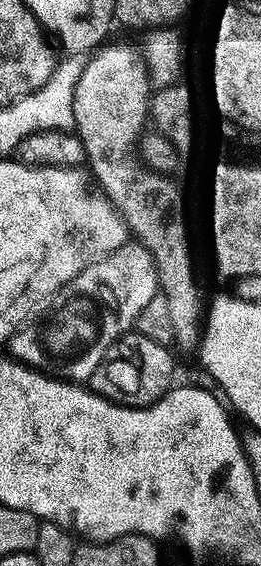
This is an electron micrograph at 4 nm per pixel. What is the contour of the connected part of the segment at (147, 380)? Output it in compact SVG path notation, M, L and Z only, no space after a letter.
M128 332L118 338L105 352L101 364L89 379L90 389L118 402L120 406L151 406L160 396L172 389L175 378L175 358L168 347L157 344L138 332Z

